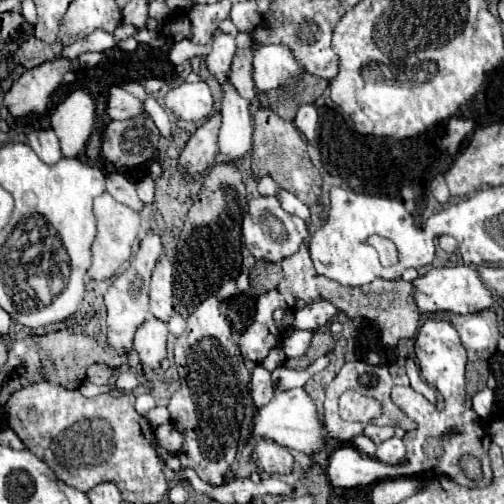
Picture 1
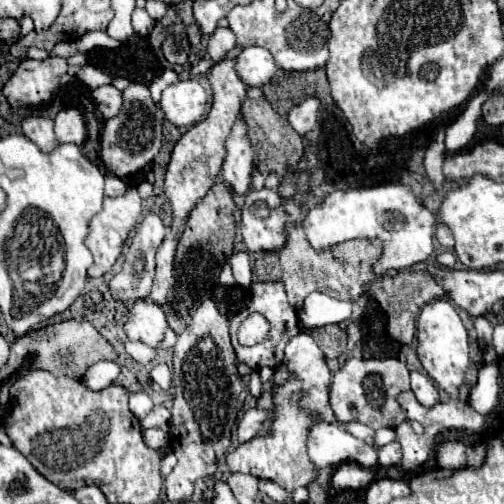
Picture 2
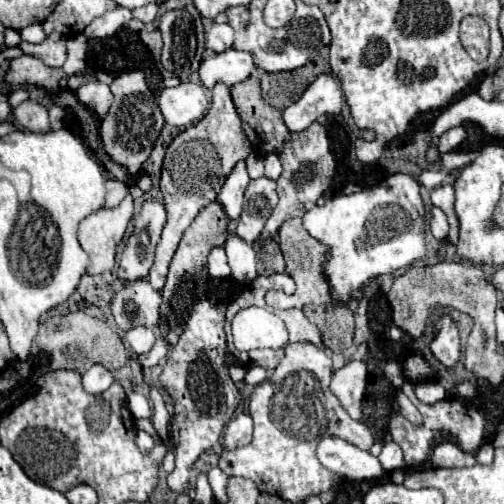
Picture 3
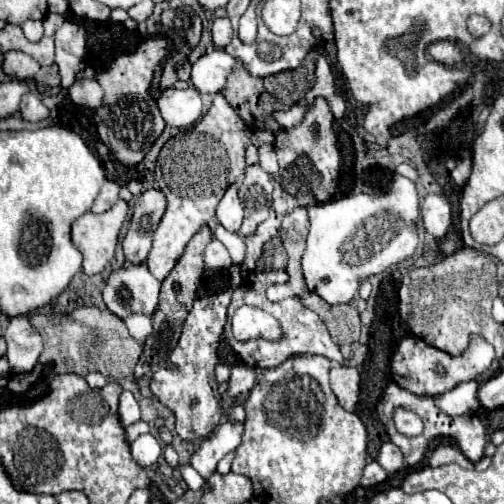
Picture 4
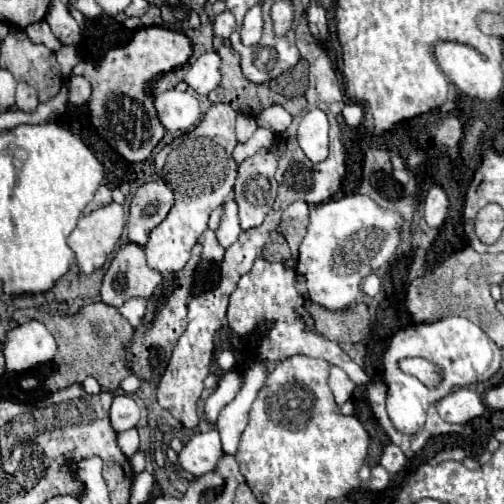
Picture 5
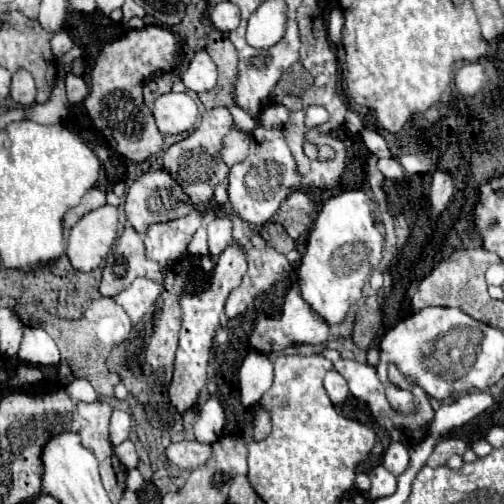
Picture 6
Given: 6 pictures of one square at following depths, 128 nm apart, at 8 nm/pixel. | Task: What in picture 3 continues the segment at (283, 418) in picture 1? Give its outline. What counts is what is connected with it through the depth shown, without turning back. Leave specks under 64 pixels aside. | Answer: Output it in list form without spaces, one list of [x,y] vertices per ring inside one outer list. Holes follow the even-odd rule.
[[[238,414],[234,416],[228,426],[224,428],[222,436],[222,450],[234,450],[242,448],[252,440],[252,418],[248,414]],[[322,438],[318,444],[318,460],[332,472],[354,480],[378,480],[384,476],[384,470],[370,452],[362,452],[352,444],[346,444],[340,438]]]

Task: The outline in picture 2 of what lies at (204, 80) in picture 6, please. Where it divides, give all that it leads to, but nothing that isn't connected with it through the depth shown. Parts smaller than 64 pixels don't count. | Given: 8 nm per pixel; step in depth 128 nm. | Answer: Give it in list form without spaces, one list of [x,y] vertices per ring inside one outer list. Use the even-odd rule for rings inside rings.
[[[260,46],[244,48],[234,58],[234,64],[236,64],[236,74],[240,76],[240,80],[244,80],[246,86],[264,86],[278,70],[270,52]]]

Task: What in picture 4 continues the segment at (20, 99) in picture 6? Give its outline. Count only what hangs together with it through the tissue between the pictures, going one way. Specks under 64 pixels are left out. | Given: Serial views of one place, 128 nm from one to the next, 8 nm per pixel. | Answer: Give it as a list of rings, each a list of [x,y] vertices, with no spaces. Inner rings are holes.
[[[26,92],[22,96],[22,102],[20,102],[20,114],[24,120],[30,120],[30,122],[38,122],[42,118],[48,116],[48,108],[42,104],[40,96],[34,94],[34,92]]]

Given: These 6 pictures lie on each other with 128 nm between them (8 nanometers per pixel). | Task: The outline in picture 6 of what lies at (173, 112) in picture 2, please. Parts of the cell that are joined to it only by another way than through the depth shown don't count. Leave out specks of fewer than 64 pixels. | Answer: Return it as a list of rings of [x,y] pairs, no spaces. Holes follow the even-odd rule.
[[[176,92],[158,96],[152,114],[162,134],[190,132],[198,120],[196,102],[188,94],[176,94]]]

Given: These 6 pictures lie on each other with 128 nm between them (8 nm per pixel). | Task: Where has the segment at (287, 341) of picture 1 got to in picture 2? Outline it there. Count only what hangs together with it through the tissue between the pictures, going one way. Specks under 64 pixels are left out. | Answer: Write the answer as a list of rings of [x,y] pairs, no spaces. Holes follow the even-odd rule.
[[[300,332],[286,344],[284,366],[290,372],[286,384],[276,384],[272,388],[274,416],[268,434],[256,435],[246,444],[240,444],[232,452],[226,454],[226,468],[230,474],[248,472],[262,480],[272,480],[280,484],[284,490],[294,492],[300,486],[308,486],[318,480],[318,470],[308,458],[308,424],[312,424],[312,416],[320,416],[320,420],[328,420],[328,424],[340,424],[336,416],[332,416],[332,406],[328,400],[328,388],[332,374],[326,366],[326,358],[320,352],[314,338],[306,332]]]

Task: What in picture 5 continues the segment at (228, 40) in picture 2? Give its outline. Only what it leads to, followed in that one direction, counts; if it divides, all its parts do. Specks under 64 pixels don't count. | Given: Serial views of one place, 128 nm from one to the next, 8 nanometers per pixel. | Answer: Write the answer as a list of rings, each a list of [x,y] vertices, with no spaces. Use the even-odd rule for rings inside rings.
[[[230,10],[214,16],[214,34],[218,38],[228,38],[234,30],[236,30],[236,18],[232,16]]]

